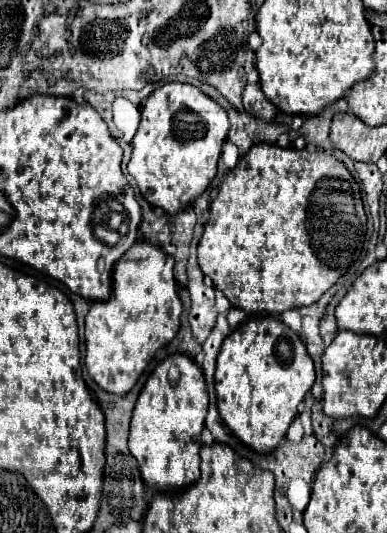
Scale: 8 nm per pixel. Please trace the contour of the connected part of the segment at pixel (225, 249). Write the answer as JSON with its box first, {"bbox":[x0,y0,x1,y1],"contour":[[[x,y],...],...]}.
{"bbox":[199,143,367,315],"contour":[[[257,143],[253,145],[245,157],[239,159],[237,167],[229,171],[229,175],[223,179],[217,197],[211,201],[211,217],[205,225],[203,237],[199,241],[199,267],[203,271],[203,275],[207,275],[215,289],[223,291],[223,295],[229,299],[231,307],[235,309],[243,309],[249,315],[279,315],[287,309],[297,309],[297,307],[305,307],[315,303],[331,285],[337,283],[337,279],[359,259],[359,253],[363,249],[363,241],[365,241],[365,231],[367,231],[367,217],[365,217],[365,209],[363,209],[363,201],[361,201],[361,191],[357,181],[353,179],[353,175],[347,171],[347,167],[337,161],[331,153],[323,153],[323,151],[315,151],[309,153],[307,149],[293,149],[293,147],[277,147],[277,145],[269,145],[269,143]]]}

